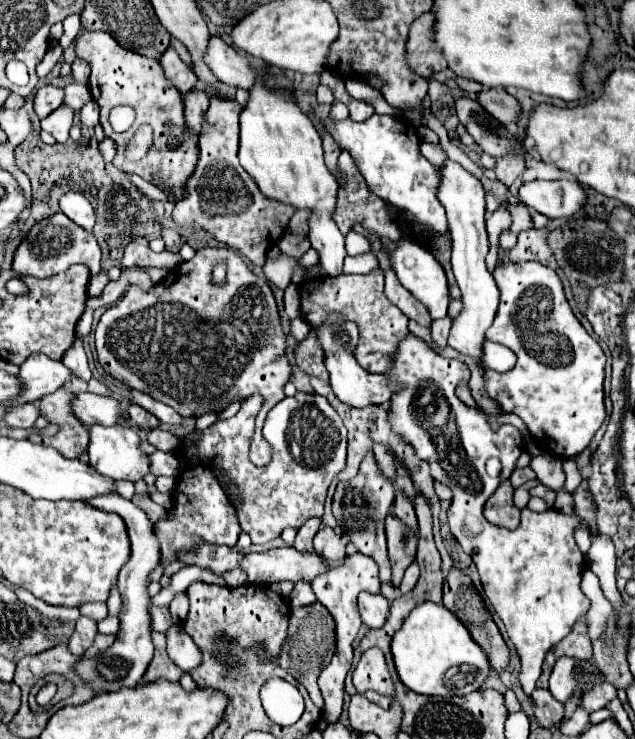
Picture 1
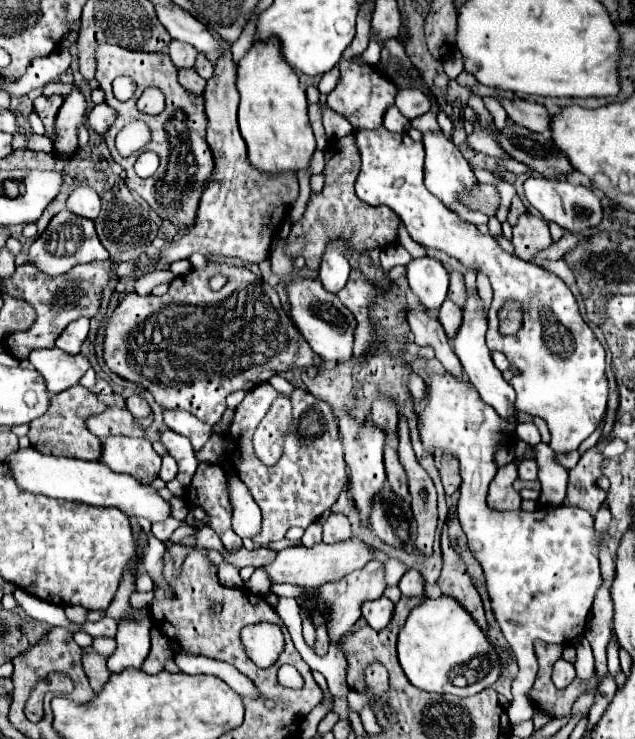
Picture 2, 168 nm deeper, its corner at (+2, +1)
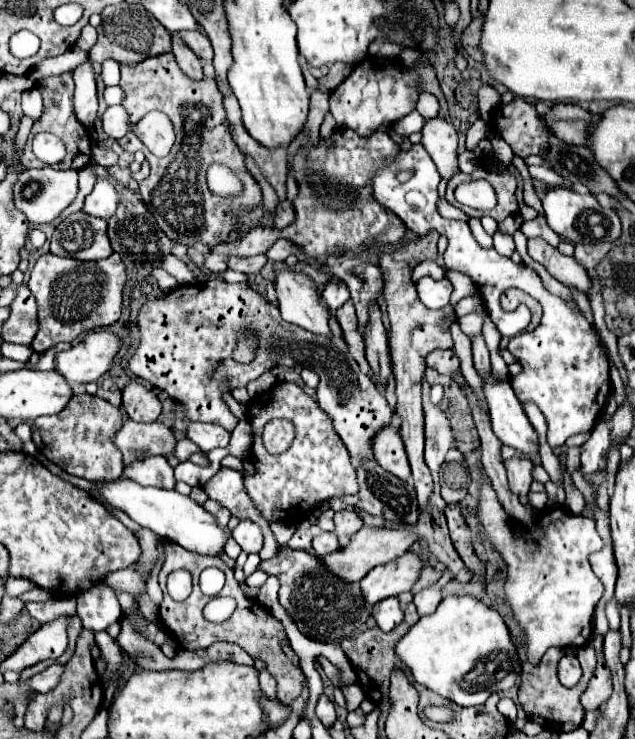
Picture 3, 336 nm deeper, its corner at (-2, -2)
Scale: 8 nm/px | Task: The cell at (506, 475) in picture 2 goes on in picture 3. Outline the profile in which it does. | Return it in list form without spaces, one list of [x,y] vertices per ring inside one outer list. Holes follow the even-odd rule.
[[[513,457],[513,459],[505,461],[505,467],[507,467],[507,477],[509,477],[511,493],[515,493],[517,497],[527,495],[529,493],[529,485],[531,485],[533,461]]]

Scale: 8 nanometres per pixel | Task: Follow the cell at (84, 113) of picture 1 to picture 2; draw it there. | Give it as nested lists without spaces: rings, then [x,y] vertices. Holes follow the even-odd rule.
[[[97,104],[97,106],[89,112],[87,122],[89,122],[89,126],[91,126],[97,134],[105,134],[107,128],[113,126],[115,118],[117,118],[117,110],[109,108],[107,104]]]

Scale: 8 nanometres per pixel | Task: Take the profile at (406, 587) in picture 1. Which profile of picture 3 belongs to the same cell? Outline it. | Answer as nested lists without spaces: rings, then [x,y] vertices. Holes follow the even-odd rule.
[[[437,563],[435,565],[435,569],[443,572],[443,577],[437,581],[437,583],[433,583],[431,587],[425,587],[423,591],[419,591],[415,597],[413,597],[413,603],[415,603],[415,607],[417,607],[417,611],[419,611],[419,615],[429,615],[429,613],[433,613],[435,609],[437,609],[437,605],[441,603],[441,599],[443,599],[443,595],[441,595],[441,589],[447,585],[447,581],[449,581],[449,577],[446,574],[447,569],[443,563]]]

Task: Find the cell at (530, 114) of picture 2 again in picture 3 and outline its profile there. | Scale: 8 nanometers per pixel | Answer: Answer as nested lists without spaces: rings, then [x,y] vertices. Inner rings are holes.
[[[557,103],[547,115],[541,115],[549,133],[569,145],[585,145],[591,113],[571,103]]]

